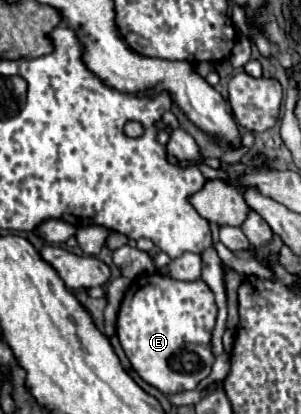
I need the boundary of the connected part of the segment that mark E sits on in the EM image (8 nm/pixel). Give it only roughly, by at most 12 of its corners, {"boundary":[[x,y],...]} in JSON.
{"boundary":[[154,273],[132,281],[116,335],[164,395],[214,363],[214,295]]}

